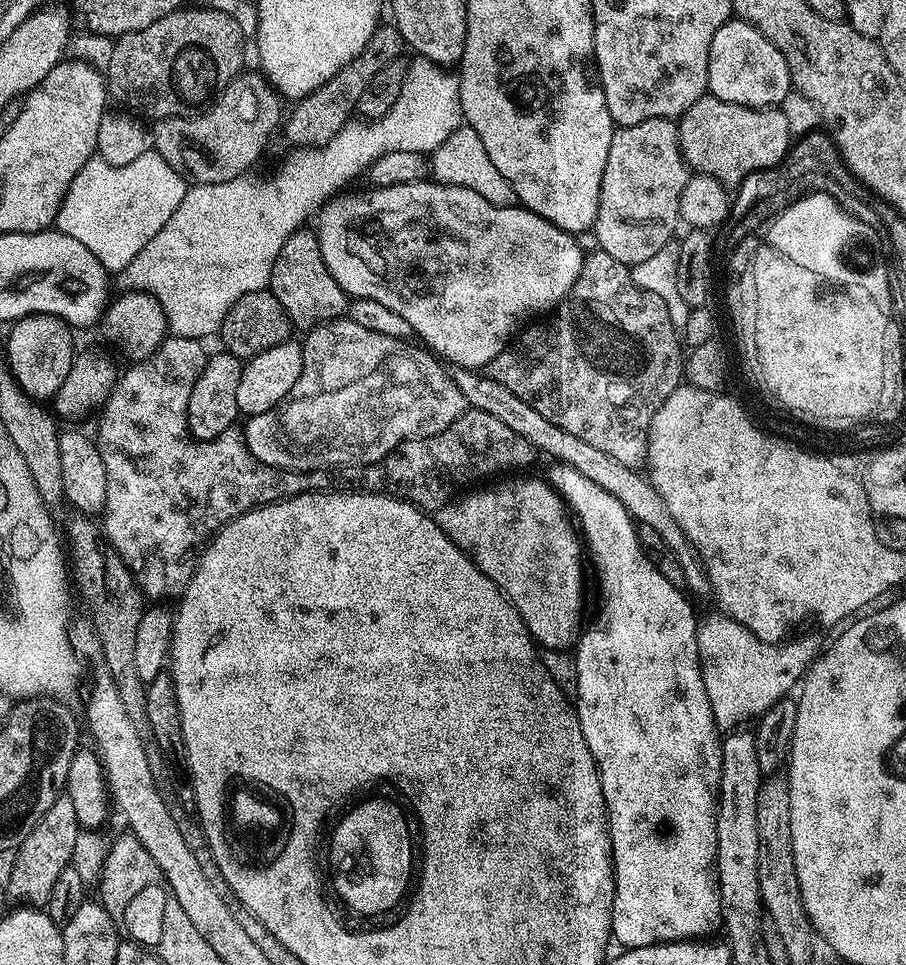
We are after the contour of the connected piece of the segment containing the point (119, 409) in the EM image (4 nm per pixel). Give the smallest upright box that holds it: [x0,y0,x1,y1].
[94,335,329,602]

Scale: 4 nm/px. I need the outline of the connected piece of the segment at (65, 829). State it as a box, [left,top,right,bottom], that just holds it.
[8,794,82,909]

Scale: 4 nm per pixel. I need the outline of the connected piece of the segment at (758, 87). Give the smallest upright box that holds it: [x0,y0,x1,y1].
[708,18,793,108]

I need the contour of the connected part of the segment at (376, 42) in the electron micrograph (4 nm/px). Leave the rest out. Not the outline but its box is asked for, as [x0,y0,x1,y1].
[283,23,405,146]

